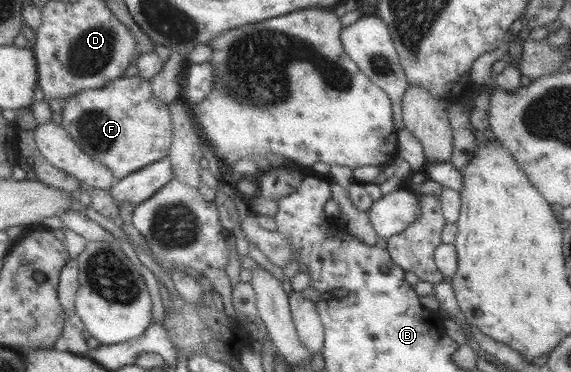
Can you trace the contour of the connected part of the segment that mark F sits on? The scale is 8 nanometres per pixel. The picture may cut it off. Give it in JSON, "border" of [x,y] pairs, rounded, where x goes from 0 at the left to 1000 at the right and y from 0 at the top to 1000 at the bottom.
{"border":[[[238,202],[207,207],[175,237],[151,237],[107,274],[105,339],[151,417],[189,449],[201,484],[291,422],[301,376],[301,336],[292,282],[266,258],[263,215]]]}

